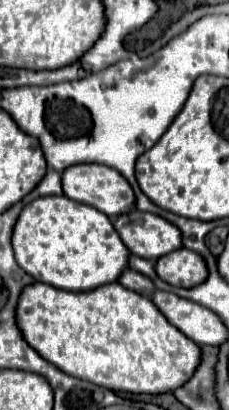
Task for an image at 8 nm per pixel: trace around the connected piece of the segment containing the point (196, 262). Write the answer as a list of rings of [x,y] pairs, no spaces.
[[[186,247],[176,249],[174,253],[162,255],[154,265],[158,277],[174,287],[194,287],[206,279],[206,263],[202,257]]]

